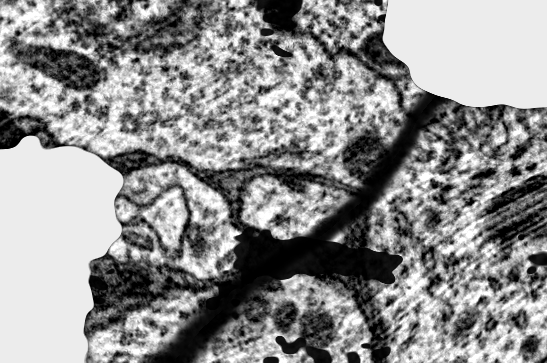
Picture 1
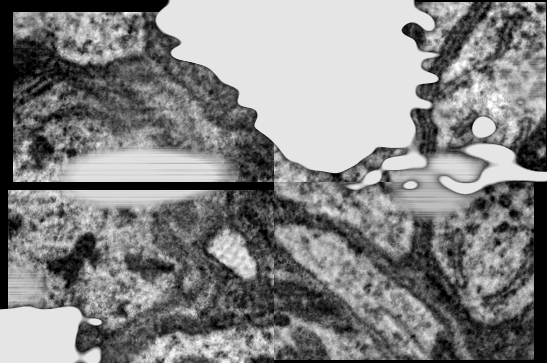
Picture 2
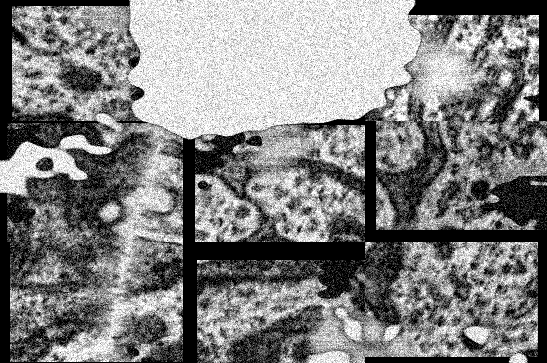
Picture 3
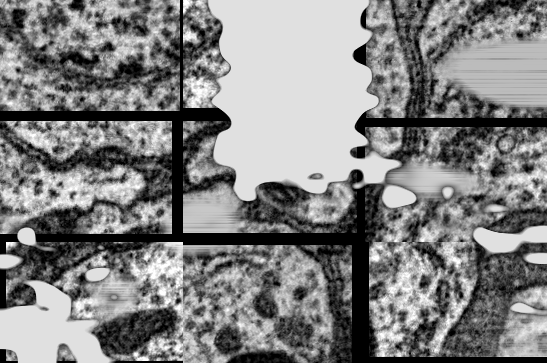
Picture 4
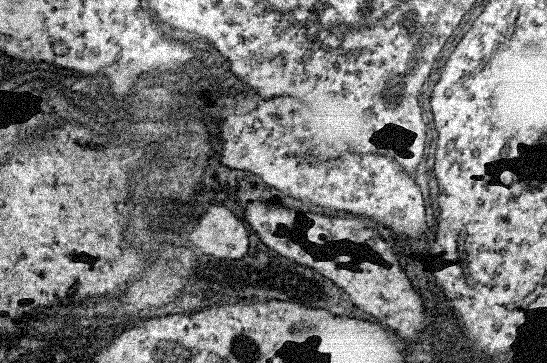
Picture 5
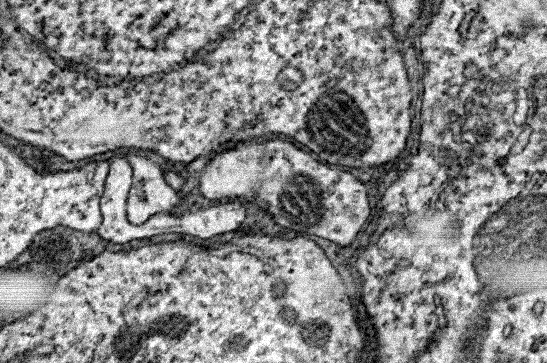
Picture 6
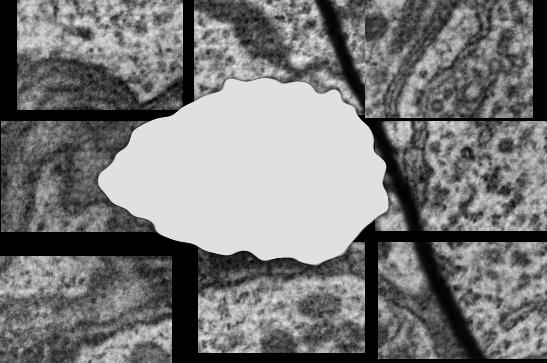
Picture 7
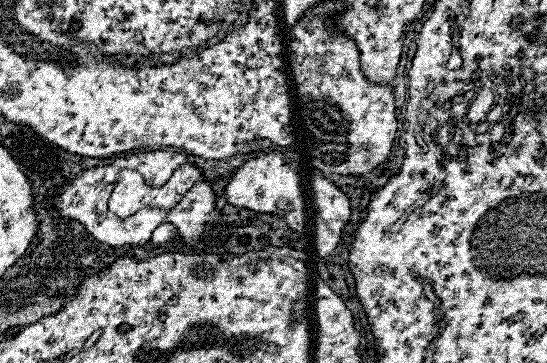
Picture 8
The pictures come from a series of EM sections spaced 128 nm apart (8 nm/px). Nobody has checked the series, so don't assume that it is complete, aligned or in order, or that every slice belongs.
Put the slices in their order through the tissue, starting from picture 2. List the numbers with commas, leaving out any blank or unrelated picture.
2, 5, 7, 3, 1, 8, 6, 4

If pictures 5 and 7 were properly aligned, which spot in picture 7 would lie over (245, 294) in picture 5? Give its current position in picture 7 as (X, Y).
(270, 279)

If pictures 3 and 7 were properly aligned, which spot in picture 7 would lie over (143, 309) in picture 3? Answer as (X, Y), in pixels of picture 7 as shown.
(129, 330)

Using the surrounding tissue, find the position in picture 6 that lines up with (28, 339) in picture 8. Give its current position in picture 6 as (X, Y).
(22, 339)

